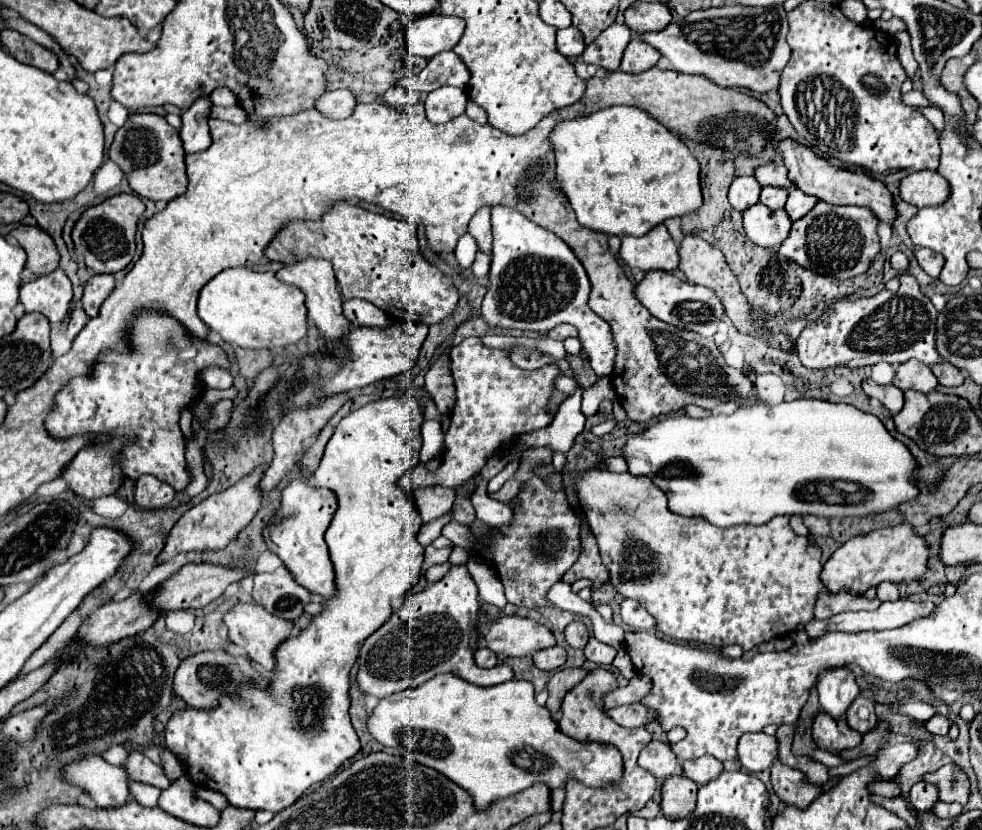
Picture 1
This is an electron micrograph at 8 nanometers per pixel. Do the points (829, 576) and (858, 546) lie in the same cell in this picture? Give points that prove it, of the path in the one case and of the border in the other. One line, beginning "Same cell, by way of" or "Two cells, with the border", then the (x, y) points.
Same cell, by way of (836, 577)

